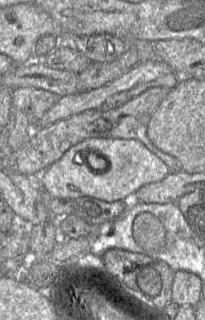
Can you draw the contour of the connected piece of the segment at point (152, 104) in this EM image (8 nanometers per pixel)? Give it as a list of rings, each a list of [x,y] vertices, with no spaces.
[[[153,87],[136,97],[132,97],[127,103],[118,108],[100,108],[102,110],[102,116],[98,120],[98,135],[113,139],[137,140],[158,156],[168,166],[171,173],[182,171],[179,161],[173,156],[158,149],[147,136],[147,127],[152,114],[169,94],[171,89],[172,88]]]

